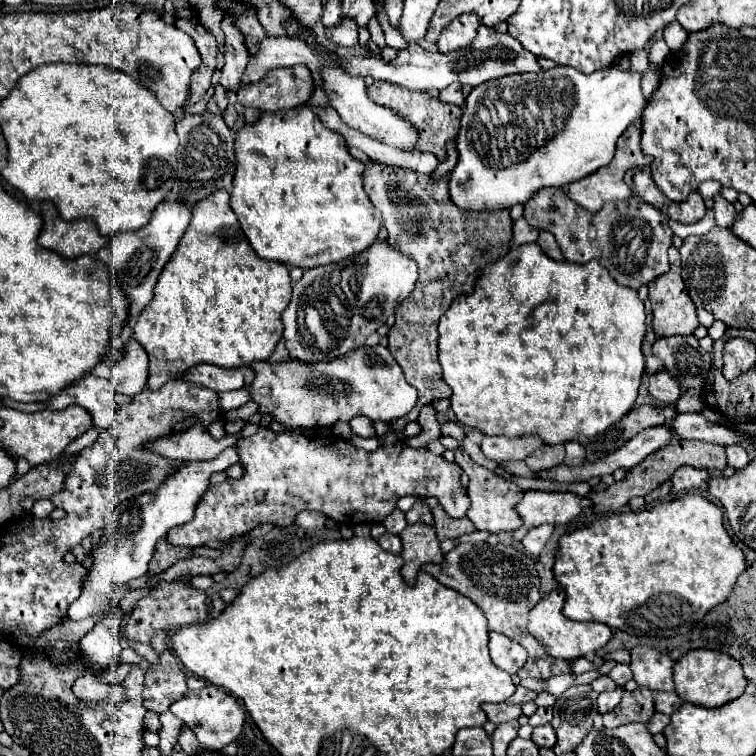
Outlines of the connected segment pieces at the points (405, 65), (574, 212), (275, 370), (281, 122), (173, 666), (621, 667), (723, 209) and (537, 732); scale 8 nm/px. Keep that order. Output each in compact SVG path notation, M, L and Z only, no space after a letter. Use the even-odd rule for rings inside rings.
M480 26L476 40L462 50L440 54L440 52L428 52L420 44L412 42L406 50L398 52L396 60L384 62L380 56L340 56L344 60L344 68L348 72L356 72L356 76L372 76L376 80L386 80L398 86L404 86L408 90L442 90L450 82L460 82L460 84L482 84L484 80L494 80L500 76L508 74L524 74L524 72L540 72L540 64L536 56L524 46L512 38L508 32L500 34L494 28Z
M548 188L548 192L540 190L540 196L536 196L536 200L530 200L528 204L524 204L524 218L534 228L552 232L568 262L582 264L582 262L588 262L588 260L598 260L600 264L604 264L604 268L608 268L608 272L622 286L638 290L642 284L650 284L652 280L656 280L658 276L668 272L668 248L672 244L674 232L668 226L666 214L656 210L650 204L638 204L634 198L630 198L626 202L606 204L600 212L592 214L592 212L580 208L576 202L572 202L564 188L558 188L558 190Z
M380 344L374 348L360 346L332 362L262 360L250 368L254 370L254 380L246 386L250 400L260 406L260 414L268 414L274 422L290 428L334 426L338 420L350 422L354 416L392 422L408 414L418 400L418 392L404 380L390 350Z
M308 104L286 112L262 112L256 122L244 124L236 136L234 154L238 166L230 192L230 208L260 258L308 269L325 266L329 259L340 262L354 256L378 238L382 220L362 188L364 164L350 156L346 140L326 128Z
M170 650L160 656L160 666L152 666L146 672L144 684L144 706L154 712L166 712L188 690L186 676Z
M616 664L616 666L610 670L608 676L610 676L618 686L624 686L624 684L632 678L632 670L630 670L628 664Z
M720 196L714 198L714 214L716 214L716 224L722 228L730 228L736 222L734 206Z
M542 724L542 726L536 726L534 728L534 734L532 734L532 740L538 744L538 746L554 746L556 744L556 732L550 724Z

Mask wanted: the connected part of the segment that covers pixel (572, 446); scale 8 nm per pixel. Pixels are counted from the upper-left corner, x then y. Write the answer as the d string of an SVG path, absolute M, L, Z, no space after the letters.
M566 442L566 458L564 458L564 464L568 466L580 466L584 460L586 460L586 452L584 452L584 446L578 444L578 442Z

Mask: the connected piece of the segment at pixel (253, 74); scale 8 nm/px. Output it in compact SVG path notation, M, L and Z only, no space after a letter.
M266 36L260 42L258 52L250 58L238 88L246 88L250 84L260 82L268 72L276 68L288 68L296 64L304 64L312 72L320 72L320 56L308 52L304 44L296 44L296 40L288 40L286 36L278 36L278 38Z

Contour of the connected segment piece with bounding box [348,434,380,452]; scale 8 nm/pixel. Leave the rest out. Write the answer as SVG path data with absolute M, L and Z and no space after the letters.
M352 434L348 440L350 440L356 448L362 448L362 450L368 450L368 452L372 452L372 450L376 450L376 448L380 446L380 440L378 440L378 438L360 438L360 436Z

